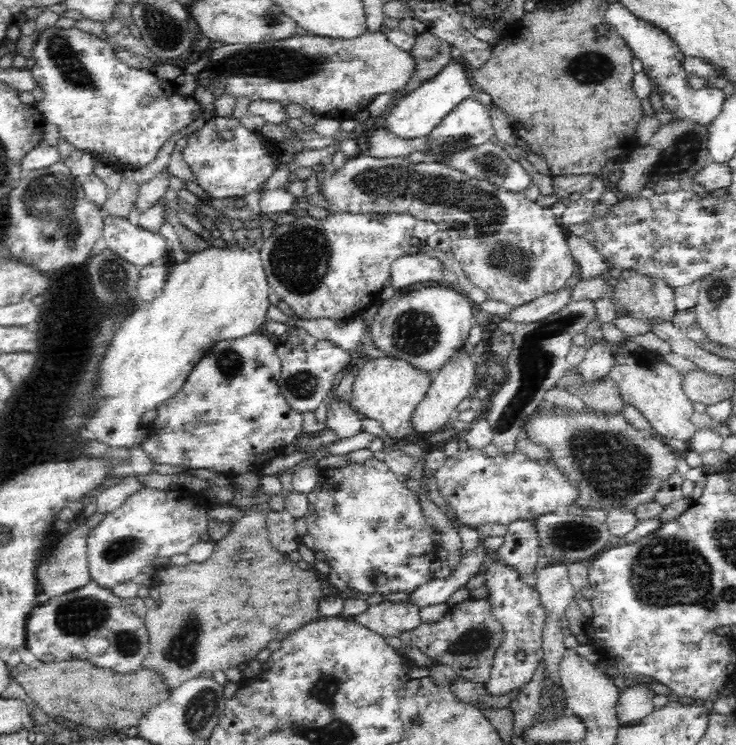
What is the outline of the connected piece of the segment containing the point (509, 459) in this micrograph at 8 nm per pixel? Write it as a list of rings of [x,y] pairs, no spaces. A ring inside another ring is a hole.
[[[461,447],[436,469],[434,482],[456,518],[468,528],[482,524],[506,524],[578,506],[580,489],[552,458],[526,458],[522,452],[487,456],[480,449]]]

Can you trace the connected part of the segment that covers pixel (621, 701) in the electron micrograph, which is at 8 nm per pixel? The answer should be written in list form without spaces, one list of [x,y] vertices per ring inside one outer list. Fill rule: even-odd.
[[[634,684],[620,688],[615,707],[617,719],[621,725],[630,725],[655,710],[653,699],[656,692],[650,686]]]

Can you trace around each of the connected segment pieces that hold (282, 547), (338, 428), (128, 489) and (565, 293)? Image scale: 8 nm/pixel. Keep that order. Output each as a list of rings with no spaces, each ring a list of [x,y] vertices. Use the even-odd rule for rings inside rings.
[[[269,509],[264,514],[267,539],[278,552],[290,554],[301,544],[301,536],[296,534],[294,517],[286,510]]]
[[[332,392],[326,404],[328,404],[326,408],[327,429],[331,429],[340,439],[354,436],[363,431],[362,416],[354,411],[350,402],[336,400]]]
[[[138,475],[124,476],[118,478],[110,488],[93,495],[96,498],[96,512],[98,513],[111,513],[112,511],[120,508],[132,494],[136,494],[138,490],[146,488],[144,481],[138,481]]]
[[[562,288],[559,292],[542,296],[532,303],[513,309],[504,318],[519,327],[544,320],[568,305],[570,294],[572,294],[570,288]]]

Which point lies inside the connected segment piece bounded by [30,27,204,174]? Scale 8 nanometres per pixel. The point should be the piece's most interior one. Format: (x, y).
(94, 98)

